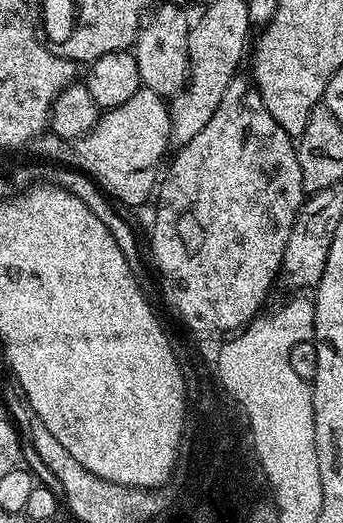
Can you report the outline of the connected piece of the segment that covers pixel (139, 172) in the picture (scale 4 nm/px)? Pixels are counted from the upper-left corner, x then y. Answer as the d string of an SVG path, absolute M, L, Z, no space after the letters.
M142 88L139 91L135 91L135 95L131 95L131 99L127 99L127 103L123 103L119 107L115 107L114 109L107 109L104 110L98 116L97 122L95 123L95 127L91 127L91 131L87 131L87 135L83 138L80 138L76 142L76 147L79 151L80 158L83 159L83 163L81 164L80 168L84 170L86 174L92 180L96 181L98 189L104 191L114 202L122 201L125 205L141 205L144 203L145 200L152 198L154 196L155 190L158 188L159 185L159 173L157 177L157 168L161 165L161 159L165 155L165 148L168 145L171 145L171 121L169 119L169 106L167 104L166 98L161 97L155 91L151 91L150 89Z

